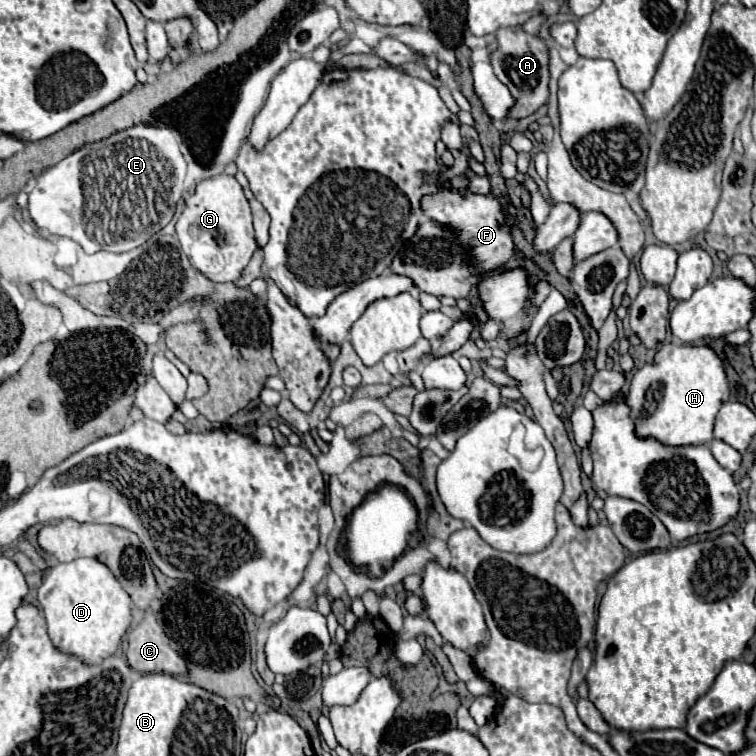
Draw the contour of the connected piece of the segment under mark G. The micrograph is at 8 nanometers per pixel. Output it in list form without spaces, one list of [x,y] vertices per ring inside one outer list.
[[[226,174],[208,178],[196,186],[196,192],[186,198],[176,230],[192,266],[216,284],[236,282],[257,248],[250,204],[238,180]]]

